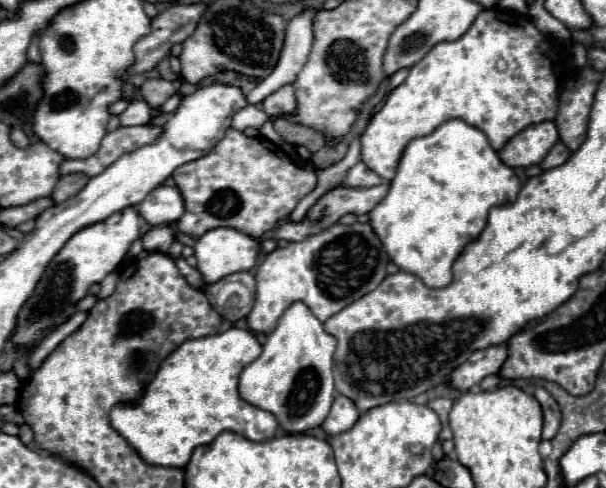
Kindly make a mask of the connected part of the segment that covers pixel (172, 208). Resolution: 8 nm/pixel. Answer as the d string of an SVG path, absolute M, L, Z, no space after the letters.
M159 185L137 205L137 211L147 223L157 227L157 225L175 223L183 215L185 207L177 187Z

